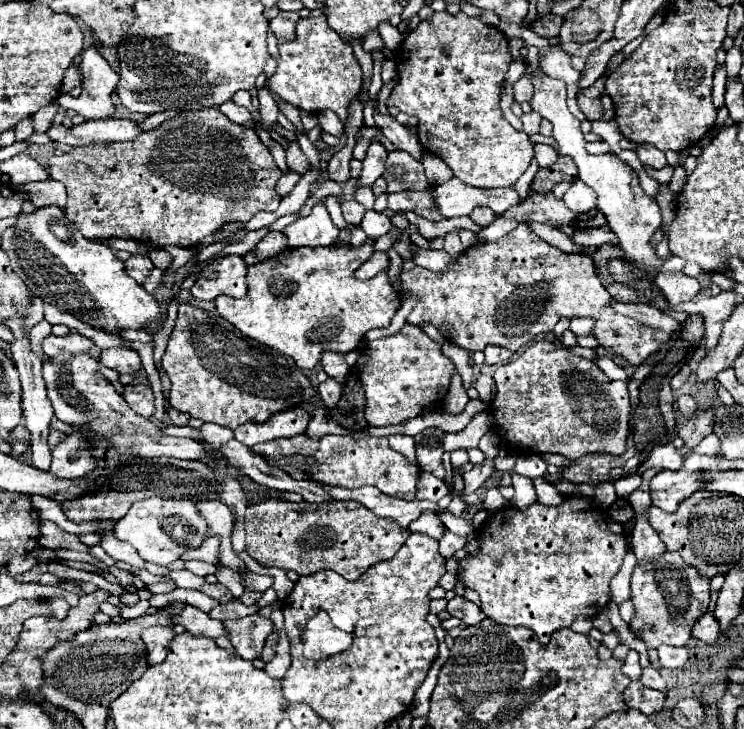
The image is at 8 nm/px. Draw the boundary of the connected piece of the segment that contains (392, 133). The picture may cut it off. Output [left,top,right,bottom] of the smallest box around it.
[374,110,422,160]

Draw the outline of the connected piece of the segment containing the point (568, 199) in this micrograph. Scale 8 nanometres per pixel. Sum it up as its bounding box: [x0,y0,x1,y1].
[562,180,596,214]

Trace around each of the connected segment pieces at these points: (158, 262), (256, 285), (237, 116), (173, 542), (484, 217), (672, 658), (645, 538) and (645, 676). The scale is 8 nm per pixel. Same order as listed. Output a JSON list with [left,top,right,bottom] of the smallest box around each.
[[150,250,172,270],[216,238,402,370],[220,100,252,124],[112,496,206,566],[470,208,496,226],[658,646,690,668],[630,512,666,560],[642,668,666,692]]

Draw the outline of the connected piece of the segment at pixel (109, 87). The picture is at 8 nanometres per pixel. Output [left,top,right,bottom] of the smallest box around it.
[57,44,118,120]

